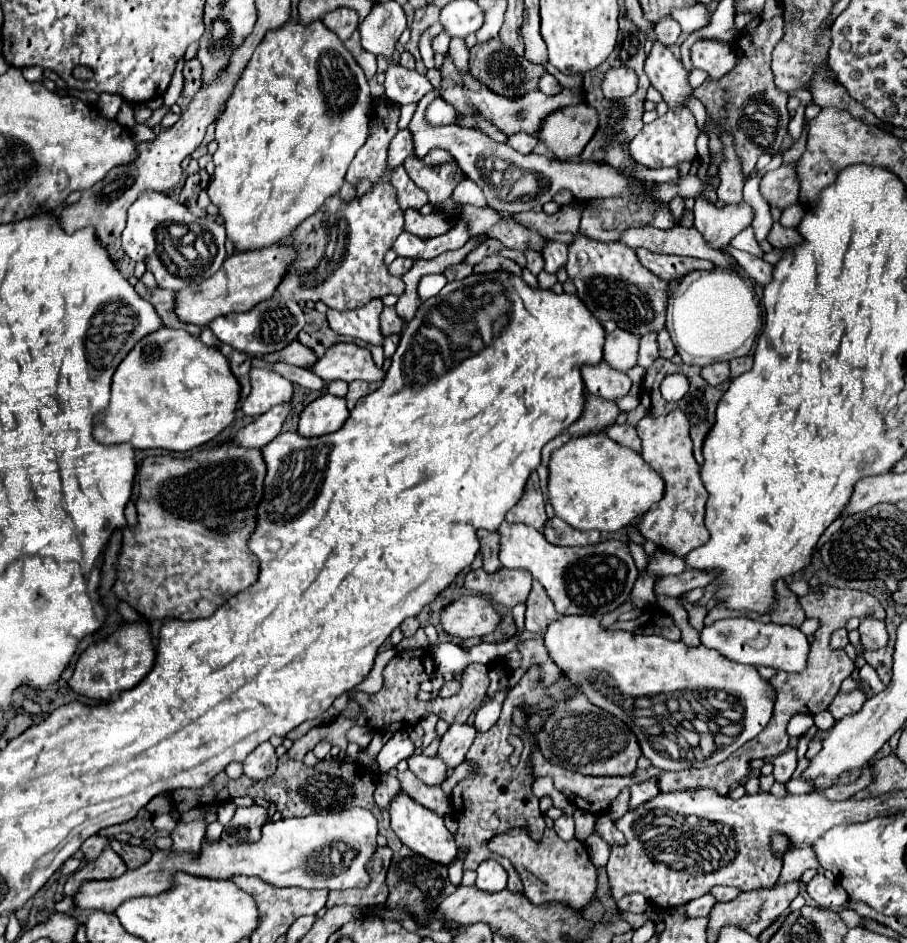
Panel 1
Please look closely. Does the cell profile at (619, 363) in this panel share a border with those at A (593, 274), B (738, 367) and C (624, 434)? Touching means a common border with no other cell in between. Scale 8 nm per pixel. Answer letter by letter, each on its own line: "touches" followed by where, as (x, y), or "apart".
A: touches (629, 331)
B: apart
C: apart

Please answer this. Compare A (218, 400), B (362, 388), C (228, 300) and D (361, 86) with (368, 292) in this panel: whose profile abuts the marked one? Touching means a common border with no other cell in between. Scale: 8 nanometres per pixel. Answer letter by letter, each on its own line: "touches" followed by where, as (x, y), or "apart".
A: apart
B: apart
C: touches (293, 263)
D: touches (306, 218)

